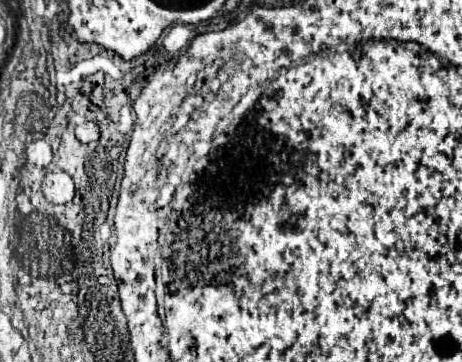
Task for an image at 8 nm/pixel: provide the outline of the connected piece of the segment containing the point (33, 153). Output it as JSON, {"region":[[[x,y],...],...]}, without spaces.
{"region":[[[32,141],[26,145],[26,161],[30,165],[46,167],[52,161],[52,149],[46,141]]]}

